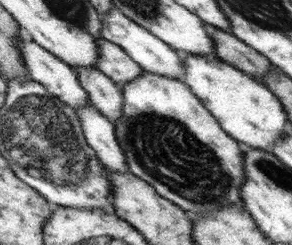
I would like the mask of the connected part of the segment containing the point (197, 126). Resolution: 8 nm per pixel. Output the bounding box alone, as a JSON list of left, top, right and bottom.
[115,72,245,215]

